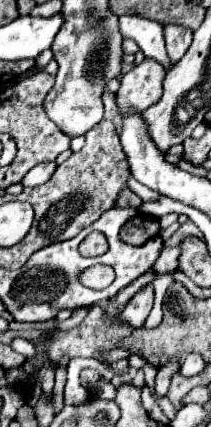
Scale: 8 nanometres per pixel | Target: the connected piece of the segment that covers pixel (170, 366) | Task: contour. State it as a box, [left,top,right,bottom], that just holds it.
[155,361,179,395]

